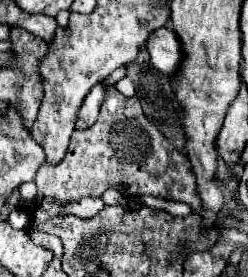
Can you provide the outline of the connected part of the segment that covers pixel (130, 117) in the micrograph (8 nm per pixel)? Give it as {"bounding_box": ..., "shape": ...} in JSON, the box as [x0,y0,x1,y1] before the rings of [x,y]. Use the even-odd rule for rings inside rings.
{"bounding_box":[36,86,202,218],"shape":[[[106,86],[100,118],[84,134],[74,134],[66,158],[52,166],[44,164],[36,176],[38,206],[44,208],[50,218],[62,216],[62,210],[70,202],[82,198],[100,198],[108,188],[120,190],[124,196],[162,196],[190,204],[196,212],[202,210],[200,196],[196,192],[196,174],[190,162],[180,154],[158,126],[146,118],[138,96],[124,96],[116,86]]]}

